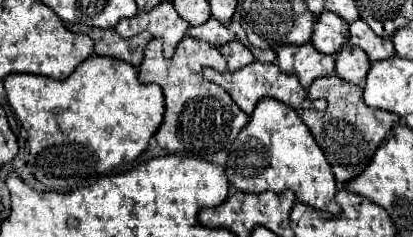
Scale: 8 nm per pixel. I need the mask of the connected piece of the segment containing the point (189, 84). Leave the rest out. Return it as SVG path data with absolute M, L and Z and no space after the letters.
M185 36L185 40L181 40L181 44L177 46L177 52L175 52L175 56L171 60L163 58L163 40L153 38L147 44L145 60L139 66L139 80L159 84L163 88L163 94L165 94L165 120L163 120L161 128L155 134L157 144L167 152L177 152L177 154L183 152L183 156L193 156L193 158L201 158L201 160L207 160L211 154L227 148L237 138L241 128L249 122L249 116L233 102L233 98L221 86L217 86L217 84L203 78L201 70L205 66L225 70L227 60L215 46L211 46L211 44L203 42L203 40L197 40L197 38L191 38L191 36Z

